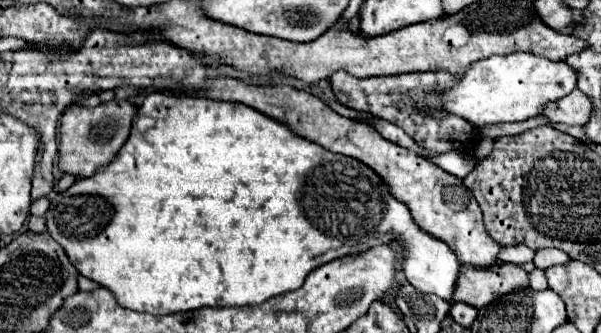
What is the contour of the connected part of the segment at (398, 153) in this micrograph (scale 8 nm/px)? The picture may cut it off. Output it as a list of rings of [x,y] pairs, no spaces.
[[[218,77],[212,81],[212,85],[208,89],[202,89],[194,95],[196,97],[204,95],[210,99],[218,99],[218,101],[244,103],[244,105],[272,117],[274,121],[286,125],[296,135],[300,135],[312,143],[318,143],[332,153],[348,155],[348,157],[362,161],[364,165],[374,169],[380,175],[380,179],[388,185],[390,193],[410,209],[414,221],[426,233],[432,233],[436,239],[444,241],[454,251],[454,255],[458,257],[458,261],[462,265],[490,267],[490,265],[498,263],[496,255],[502,247],[486,233],[484,223],[482,223],[480,205],[476,203],[470,189],[464,187],[462,179],[446,173],[444,169],[440,169],[432,161],[420,157],[418,153],[408,151],[408,149],[384,139],[372,125],[356,123],[354,119],[346,119],[346,117],[338,115],[336,111],[332,111],[322,99],[318,99],[306,91],[296,91],[294,87],[288,87],[288,85],[252,87],[252,85],[246,85],[232,77]]]

